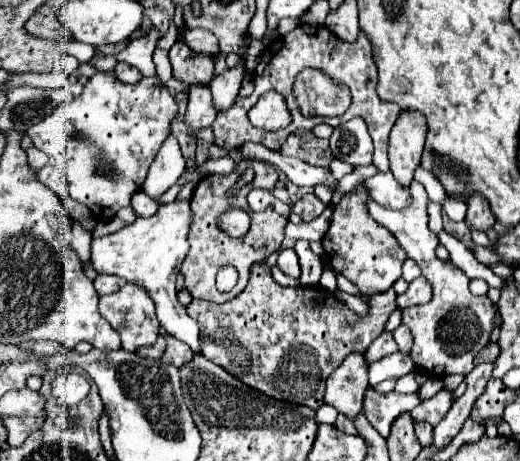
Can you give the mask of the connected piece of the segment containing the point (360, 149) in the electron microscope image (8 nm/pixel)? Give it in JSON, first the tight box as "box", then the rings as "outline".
{"box":[331,118,373,166],"outline":[[[353,118],[333,130],[331,152],[337,160],[343,160],[351,166],[369,166],[373,160],[371,150],[373,142],[361,118]]]}

